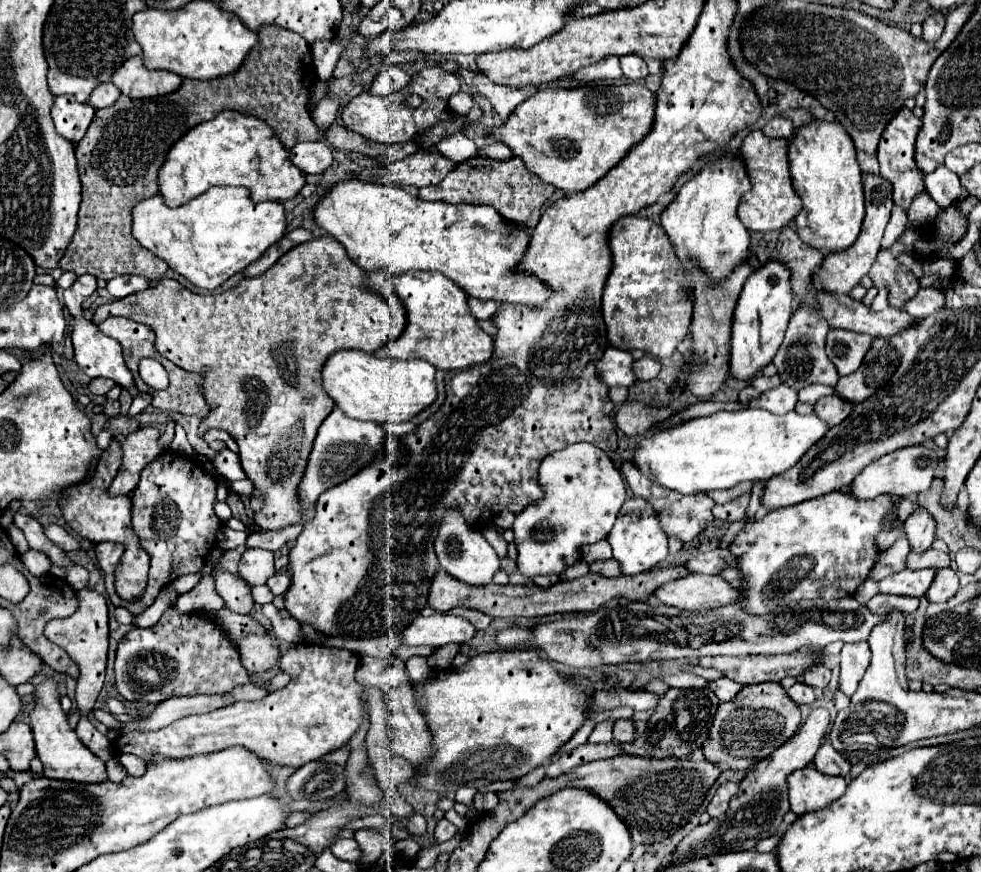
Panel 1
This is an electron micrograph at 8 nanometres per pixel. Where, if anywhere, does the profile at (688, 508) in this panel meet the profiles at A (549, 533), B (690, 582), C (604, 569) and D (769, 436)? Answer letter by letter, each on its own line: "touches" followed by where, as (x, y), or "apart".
A: touches (624, 478)
B: apart
C: apart
D: touches (661, 483)

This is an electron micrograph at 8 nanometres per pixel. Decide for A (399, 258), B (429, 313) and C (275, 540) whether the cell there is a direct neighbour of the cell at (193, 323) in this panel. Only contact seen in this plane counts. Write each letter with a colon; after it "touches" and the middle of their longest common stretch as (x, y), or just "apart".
A: touches (345, 251)
B: touches (387, 299)
C: touches (281, 528)

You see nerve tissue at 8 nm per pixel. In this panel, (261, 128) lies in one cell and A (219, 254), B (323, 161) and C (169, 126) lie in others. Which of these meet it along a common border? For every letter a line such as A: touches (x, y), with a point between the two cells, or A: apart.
A: touches (214, 186)
B: touches (294, 164)
C: touches (209, 120)

